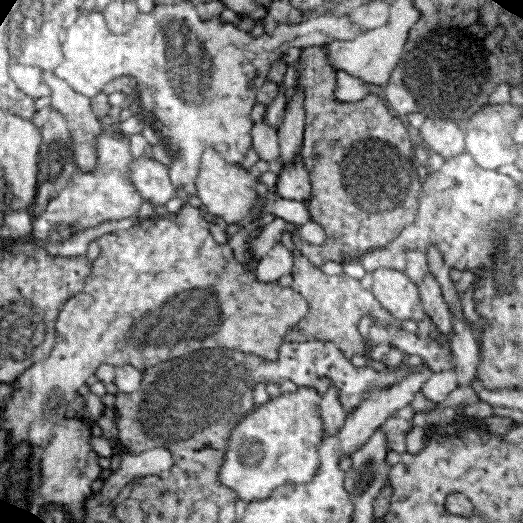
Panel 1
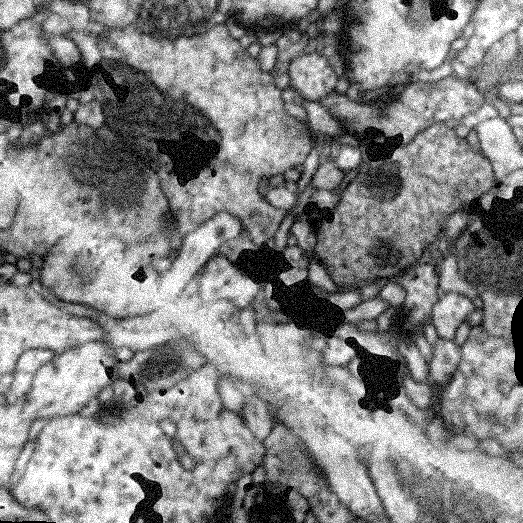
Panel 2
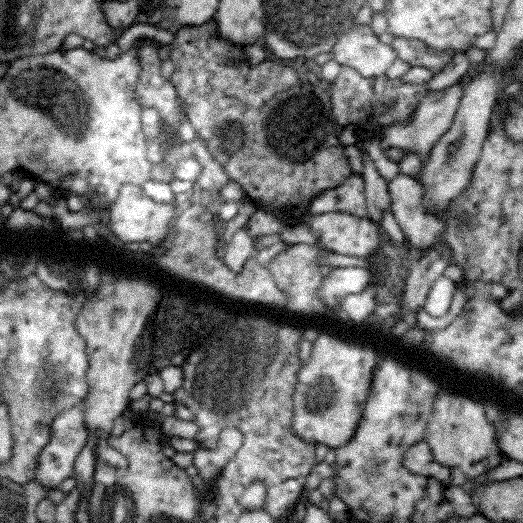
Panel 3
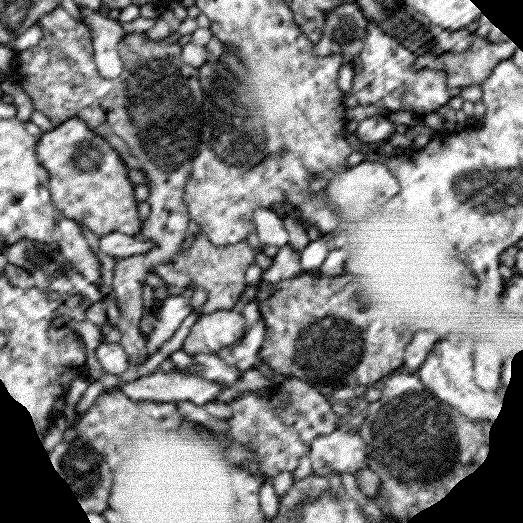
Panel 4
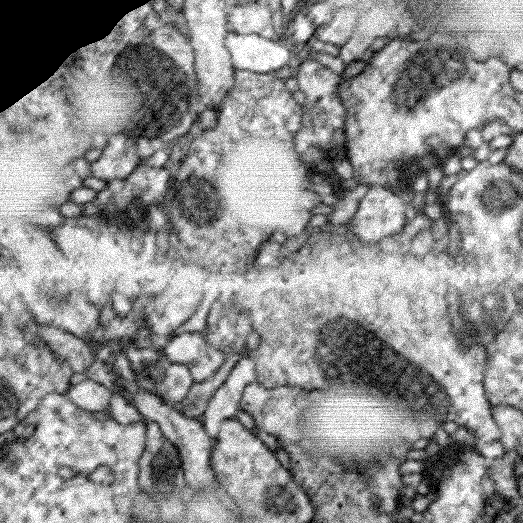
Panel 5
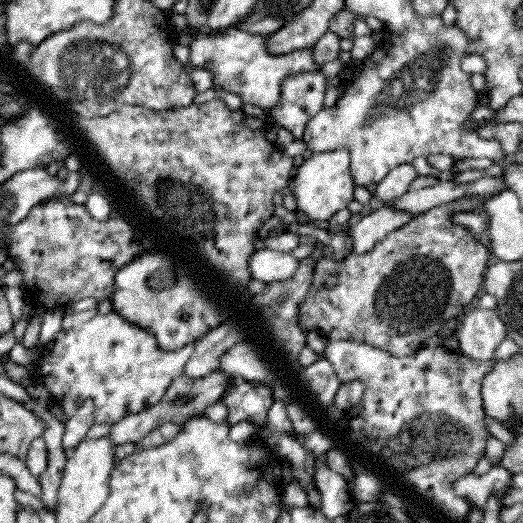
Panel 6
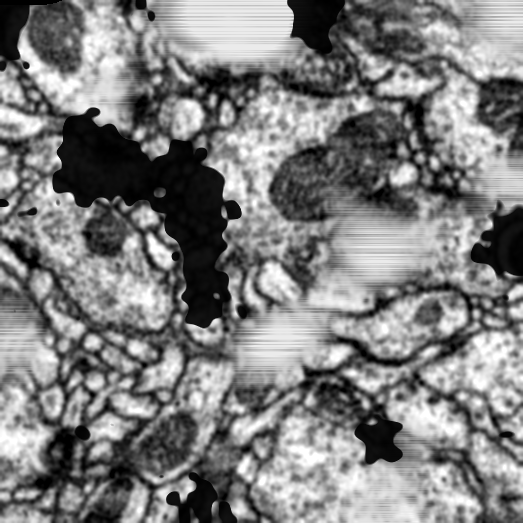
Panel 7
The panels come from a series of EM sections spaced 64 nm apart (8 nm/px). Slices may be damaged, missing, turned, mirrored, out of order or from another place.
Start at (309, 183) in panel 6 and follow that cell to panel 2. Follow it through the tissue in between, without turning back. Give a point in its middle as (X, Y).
(311, 74)

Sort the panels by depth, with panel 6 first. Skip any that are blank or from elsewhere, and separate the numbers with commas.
6, 1, 4, 3, 5, 2, 7

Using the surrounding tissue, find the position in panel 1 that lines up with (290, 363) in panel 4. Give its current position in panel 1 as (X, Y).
(403, 208)

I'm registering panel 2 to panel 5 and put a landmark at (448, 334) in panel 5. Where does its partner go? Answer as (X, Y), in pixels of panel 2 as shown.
(167, 42)

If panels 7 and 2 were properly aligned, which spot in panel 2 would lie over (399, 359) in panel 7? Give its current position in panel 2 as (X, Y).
(111, 316)

